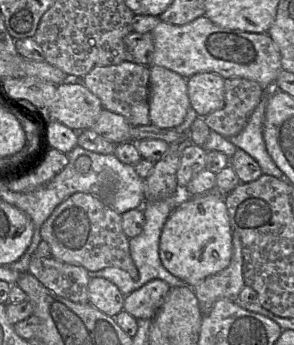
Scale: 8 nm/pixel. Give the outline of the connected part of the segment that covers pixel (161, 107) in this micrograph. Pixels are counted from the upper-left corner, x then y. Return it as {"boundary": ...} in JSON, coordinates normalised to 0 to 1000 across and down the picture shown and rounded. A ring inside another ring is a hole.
{"boundary":[[[510,191],[510,354],[544,371],[595,371],[619,359],[646,307],[636,229],[551,191]]]}

